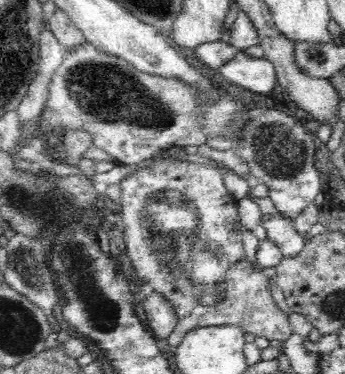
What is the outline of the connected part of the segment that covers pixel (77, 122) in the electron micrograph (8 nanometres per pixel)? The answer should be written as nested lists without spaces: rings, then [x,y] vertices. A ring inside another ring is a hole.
[[[90,43],[75,46],[73,50],[65,51],[60,68],[54,72],[49,87],[49,96],[45,100],[43,114],[39,118],[37,135],[31,143],[43,147],[45,137],[55,129],[66,132],[83,130],[89,132],[97,148],[111,154],[122,164],[137,164],[151,158],[157,150],[165,146],[194,146],[206,144],[209,136],[205,135],[205,113],[211,108],[211,98],[208,98],[204,87],[196,83],[184,82],[184,79],[165,78],[163,75],[147,74],[129,65],[127,61],[115,55],[99,51]]]

